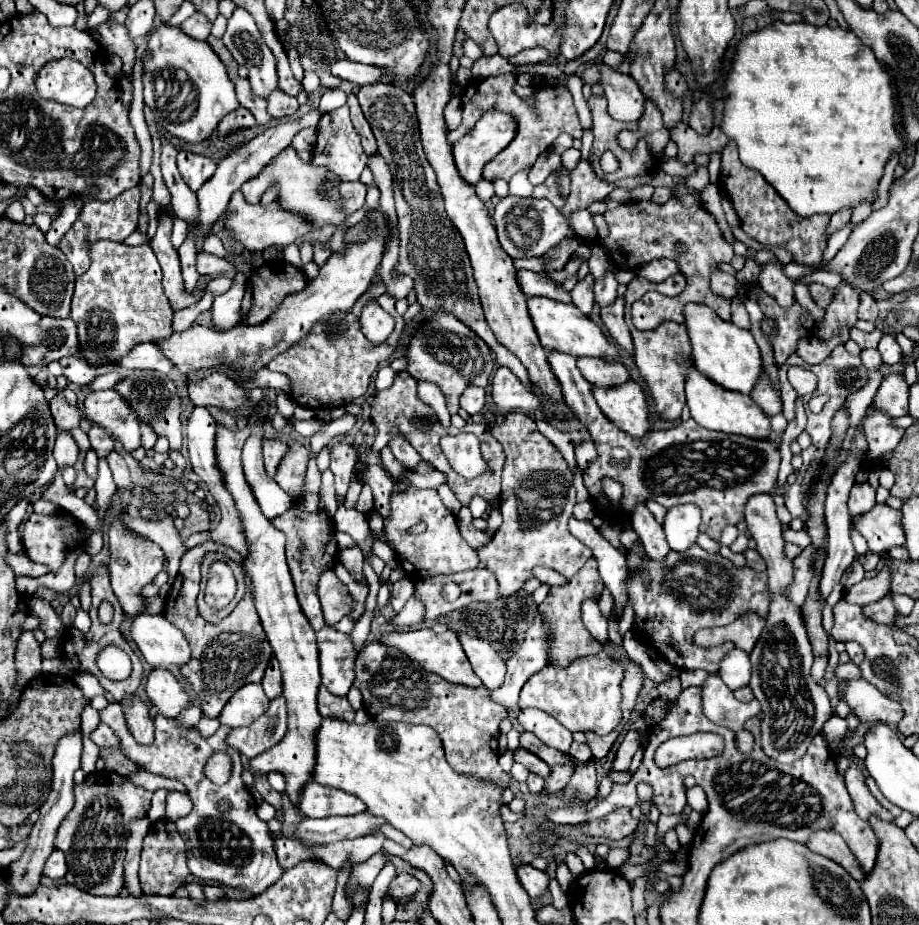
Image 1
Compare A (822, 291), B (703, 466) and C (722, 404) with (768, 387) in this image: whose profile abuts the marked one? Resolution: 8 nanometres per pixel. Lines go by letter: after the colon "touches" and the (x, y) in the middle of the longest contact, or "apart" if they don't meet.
A: apart
B: apart
C: touches (759, 406)

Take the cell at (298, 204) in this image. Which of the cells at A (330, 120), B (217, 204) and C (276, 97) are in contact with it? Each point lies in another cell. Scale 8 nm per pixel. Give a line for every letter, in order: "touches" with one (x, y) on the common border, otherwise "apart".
A: touches (321, 165)
B: touches (264, 166)
C: apart

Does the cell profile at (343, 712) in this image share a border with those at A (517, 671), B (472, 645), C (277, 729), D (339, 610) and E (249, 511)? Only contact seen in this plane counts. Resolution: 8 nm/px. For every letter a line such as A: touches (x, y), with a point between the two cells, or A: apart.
A: apart
B: apart
C: apart
D: apart
E: touches (317, 702)

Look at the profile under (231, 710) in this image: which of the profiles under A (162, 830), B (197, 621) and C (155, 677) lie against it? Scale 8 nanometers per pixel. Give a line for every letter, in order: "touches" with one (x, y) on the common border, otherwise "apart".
A: apart
B: touches (234, 693)
C: apart

